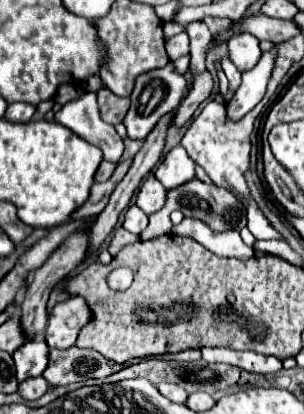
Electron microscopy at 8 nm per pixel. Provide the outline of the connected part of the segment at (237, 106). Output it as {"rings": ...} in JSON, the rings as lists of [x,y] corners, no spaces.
{"rings":[[[276,45],[262,53],[258,65],[246,73],[242,73],[242,85],[234,93],[234,99],[226,105],[230,119],[242,119],[248,111],[252,111],[266,93],[266,85],[270,81],[272,69],[276,63]]]}

